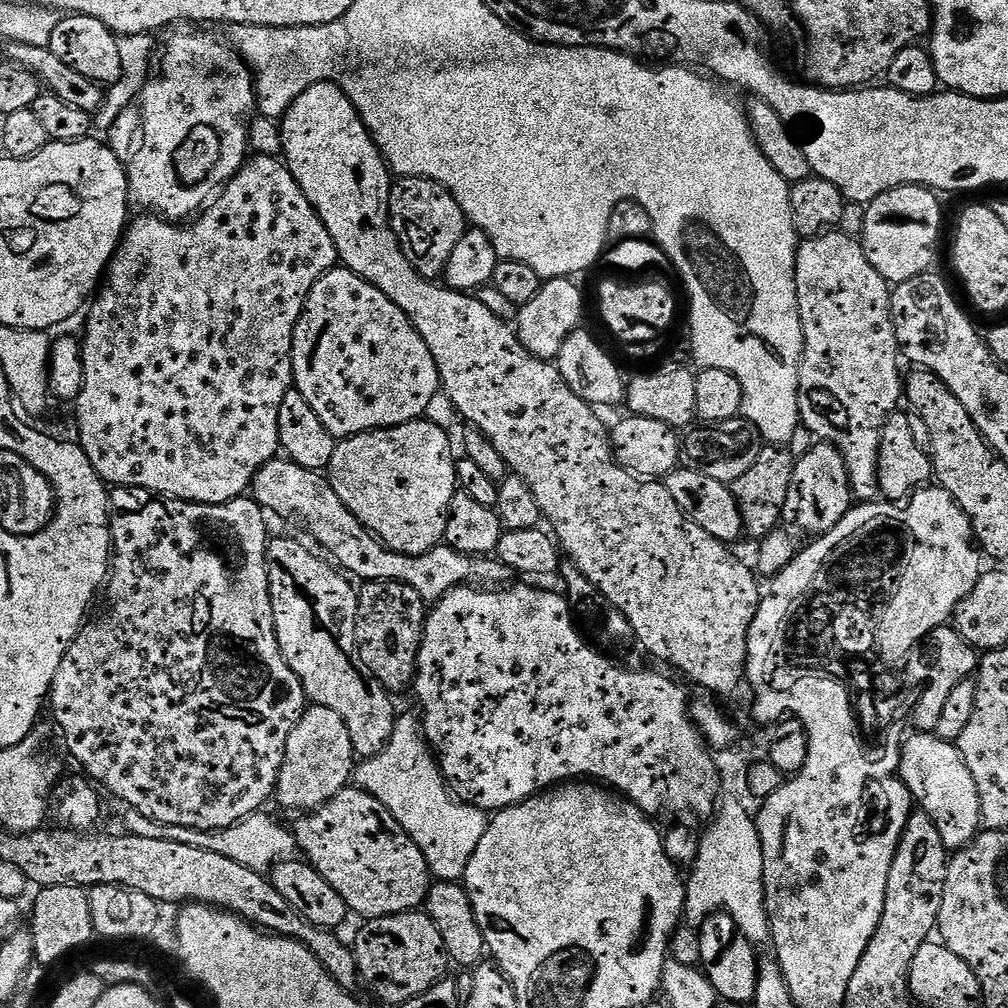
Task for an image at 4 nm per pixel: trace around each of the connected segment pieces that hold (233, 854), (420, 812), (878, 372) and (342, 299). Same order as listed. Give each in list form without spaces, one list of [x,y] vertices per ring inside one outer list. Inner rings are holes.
[[[127,807],[122,816],[123,831],[127,835],[140,838],[157,838],[163,841],[185,843],[190,846],[198,846],[199,849],[212,850],[216,854],[225,855],[242,866],[248,866],[255,872],[269,871],[276,863],[291,859],[296,854],[298,845],[296,835],[291,830],[286,830],[265,811],[252,813],[246,819],[240,820],[230,827],[220,828],[218,831],[199,831],[197,828],[170,826],[169,824],[156,823],[152,819],[139,814],[133,808]]]
[[[397,715],[396,725],[386,742],[386,746],[378,754],[361,759],[354,768],[355,787],[378,798],[390,814],[402,826],[402,830],[422,850],[428,863],[429,873],[437,881],[463,881],[466,866],[470,866],[470,858],[474,850],[478,850],[478,842],[482,842],[482,834],[488,829],[489,813],[482,808],[475,808],[457,800],[448,790],[448,784],[440,773],[439,763],[428,743],[424,739],[424,726],[419,715]]]
[[[825,230],[819,236],[805,239],[796,250],[796,301],[800,311],[802,322],[802,334],[804,335],[804,355],[800,365],[800,418],[805,429],[816,435],[815,439],[820,442],[827,442],[835,446],[842,454],[842,458],[848,467],[848,481],[852,483],[852,494],[857,501],[875,501],[881,495],[880,479],[876,462],[880,450],[880,429],[884,427],[886,417],[889,415],[892,404],[892,391],[899,389],[902,384],[902,374],[896,365],[898,360],[898,345],[896,342],[896,331],[892,325],[892,309],[890,307],[890,284],[870,266],[870,262],[864,253],[859,239],[849,236],[847,232],[839,230]]]
[[[343,266],[329,270],[322,278],[318,278],[318,282],[310,290],[308,301],[304,304],[304,312],[296,324],[292,339],[292,382],[295,391],[300,392],[302,398],[306,398],[306,402],[310,402],[310,406],[314,410],[314,414],[318,414],[322,426],[326,426],[330,435],[337,438],[357,436],[363,432],[374,432],[377,428],[393,428],[411,420],[421,419],[425,415],[430,400],[442,388],[438,366],[434,362],[434,354],[430,354],[430,346],[426,346],[426,342],[422,342],[418,330],[410,322],[407,314],[394,302],[390,302],[390,298],[386,298],[386,294],[382,294],[382,290],[378,290],[373,284],[366,282],[361,276]]]

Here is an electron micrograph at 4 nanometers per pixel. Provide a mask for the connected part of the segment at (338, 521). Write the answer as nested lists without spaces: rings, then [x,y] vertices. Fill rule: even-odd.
[[[287,458],[266,462],[266,466],[258,470],[252,480],[250,496],[269,513],[281,512],[284,516],[297,516],[308,527],[309,534],[329,552],[327,555],[349,577],[357,581],[360,579],[360,582],[402,582],[406,586],[414,586],[414,590],[418,590],[418,594],[426,602],[441,600],[451,588],[468,586],[473,582],[500,586],[511,581],[514,576],[511,568],[495,558],[467,556],[447,546],[431,548],[421,556],[407,556],[390,550],[364,527],[364,523],[342,502],[342,498],[334,494],[331,484],[320,472],[311,472],[309,468],[298,466]]]

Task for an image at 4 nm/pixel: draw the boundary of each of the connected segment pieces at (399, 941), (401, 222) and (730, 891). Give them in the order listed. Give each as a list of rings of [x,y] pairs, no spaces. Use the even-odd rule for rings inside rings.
[[[413,910],[368,920],[356,936],[356,971],[365,984],[384,1004],[403,1006],[408,1000],[445,979],[450,959],[444,949],[442,934],[426,911]]]
[[[406,176],[393,183],[388,219],[406,258],[426,277],[443,273],[457,239],[466,231],[466,217],[458,202],[437,180],[426,177]]]
[[[724,798],[710,823],[704,836],[702,832],[699,837],[700,849],[690,865],[692,877],[689,875],[686,880],[684,920],[698,926],[707,916],[723,910],[734,918],[740,935],[754,946],[767,945],[770,933],[764,901],[764,859],[753,813],[748,813],[738,801]]]

